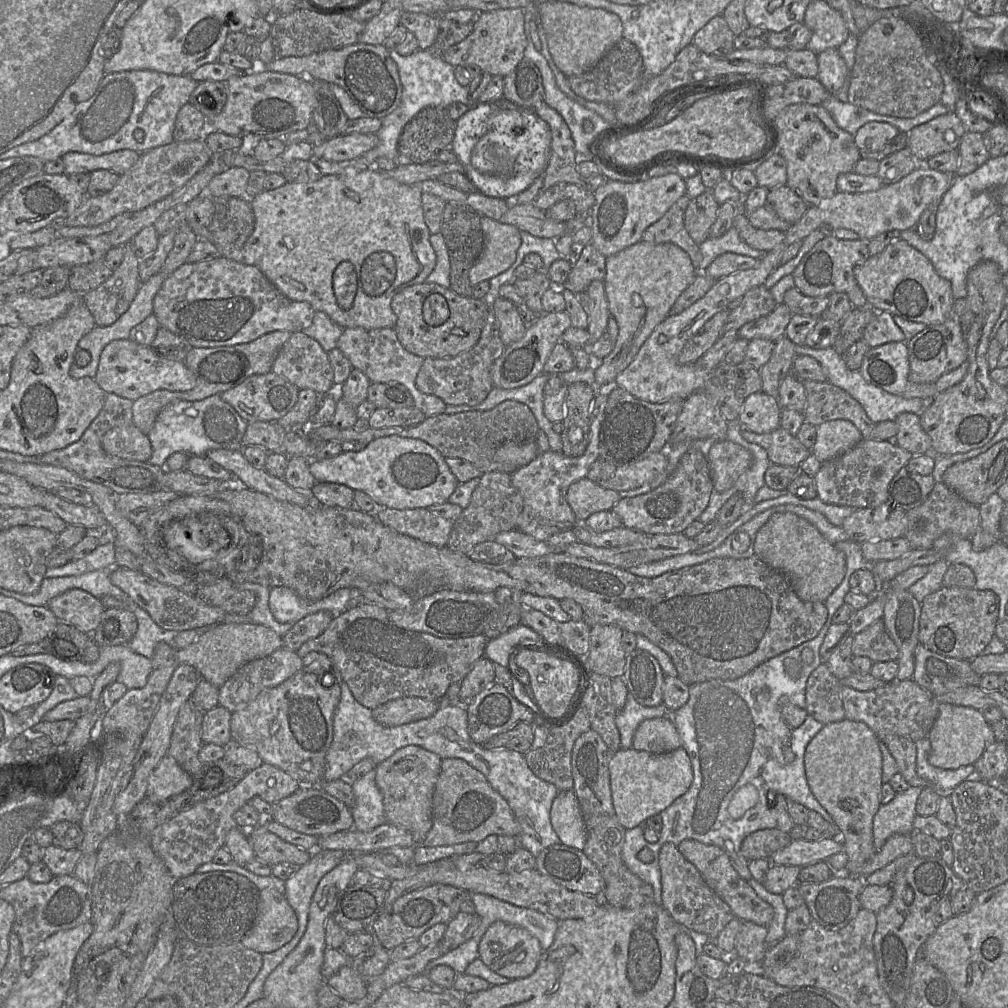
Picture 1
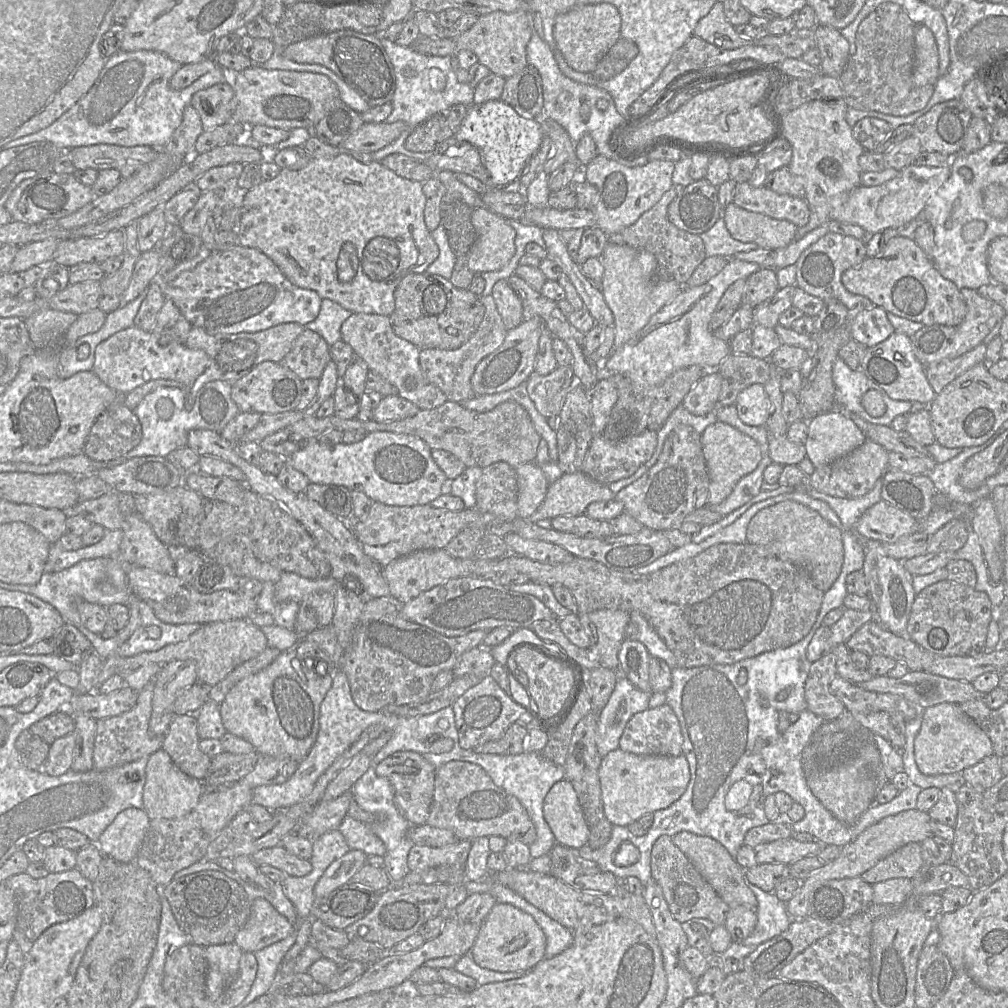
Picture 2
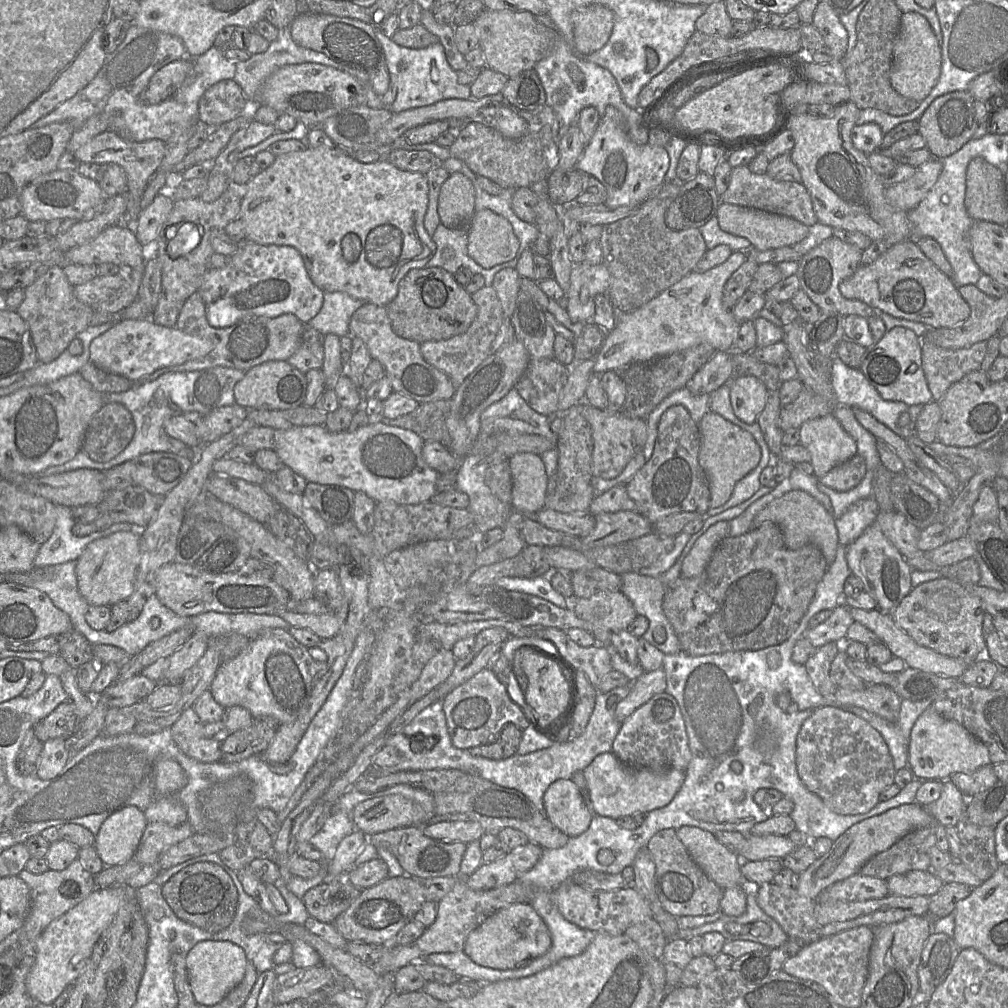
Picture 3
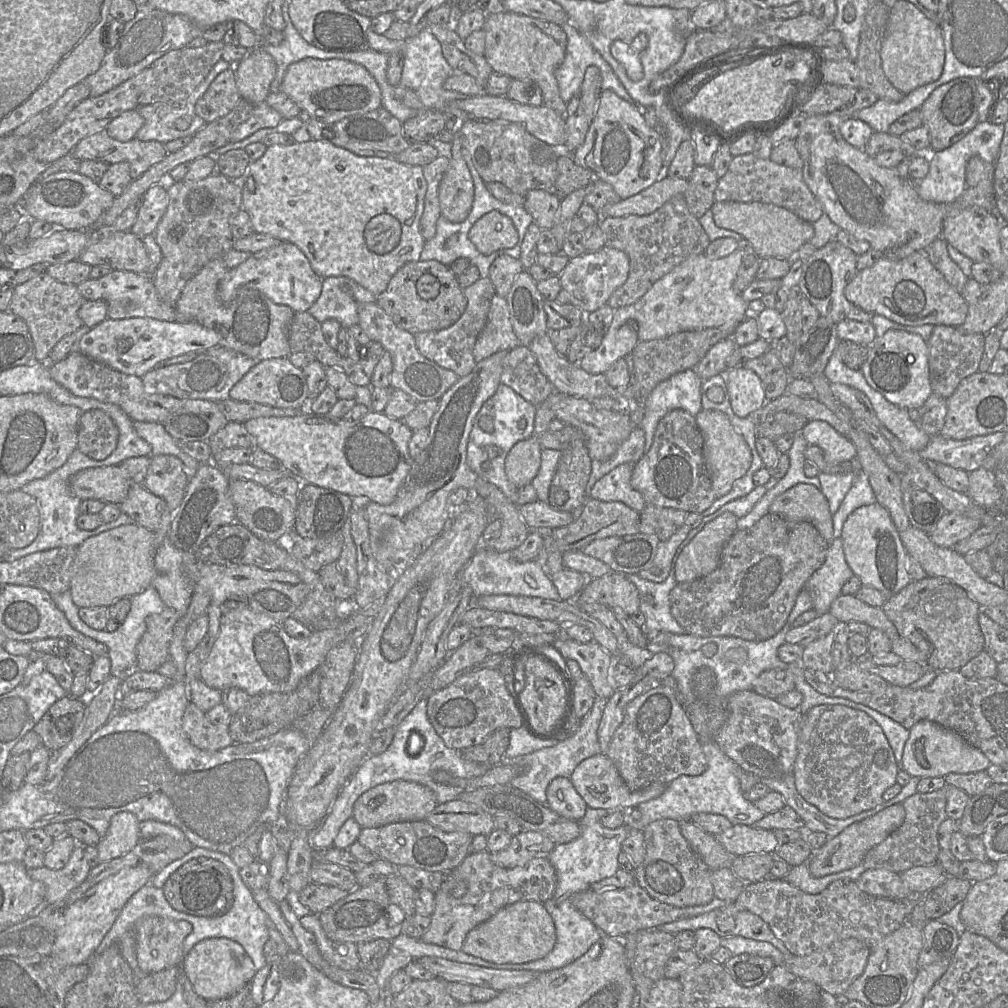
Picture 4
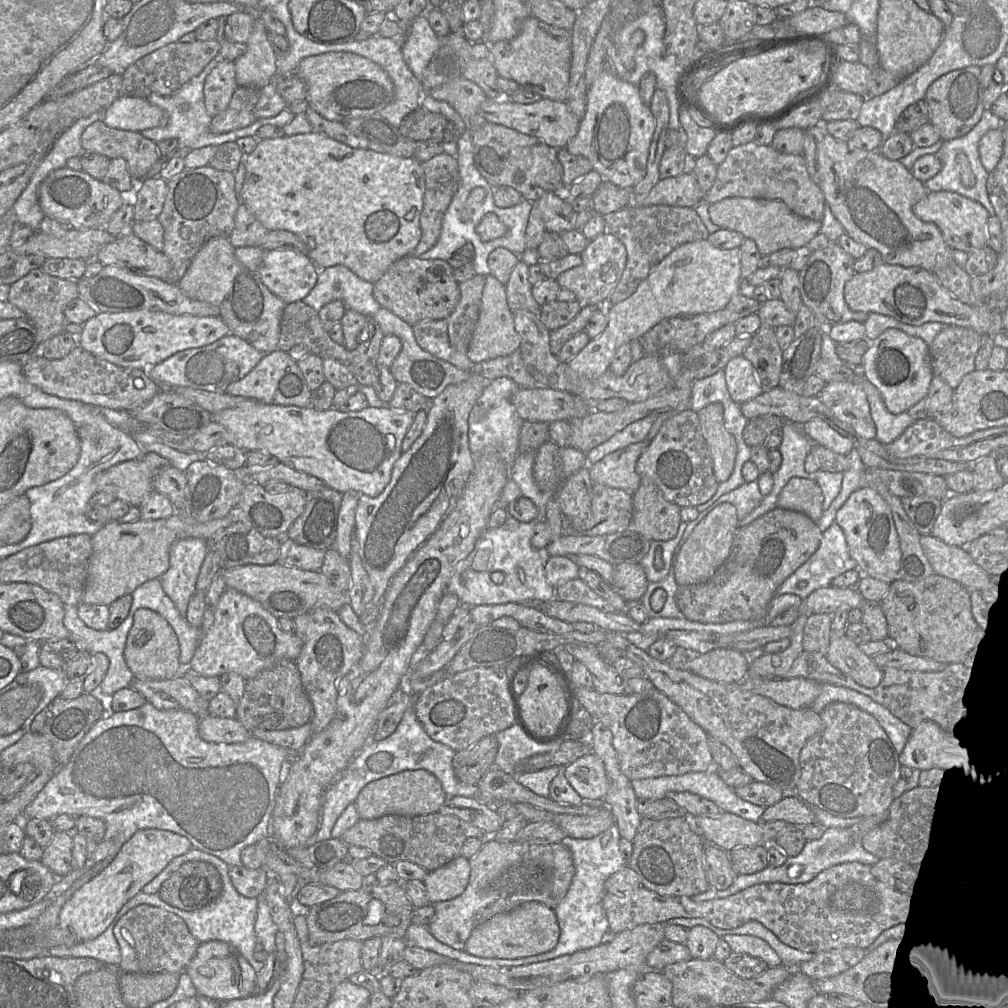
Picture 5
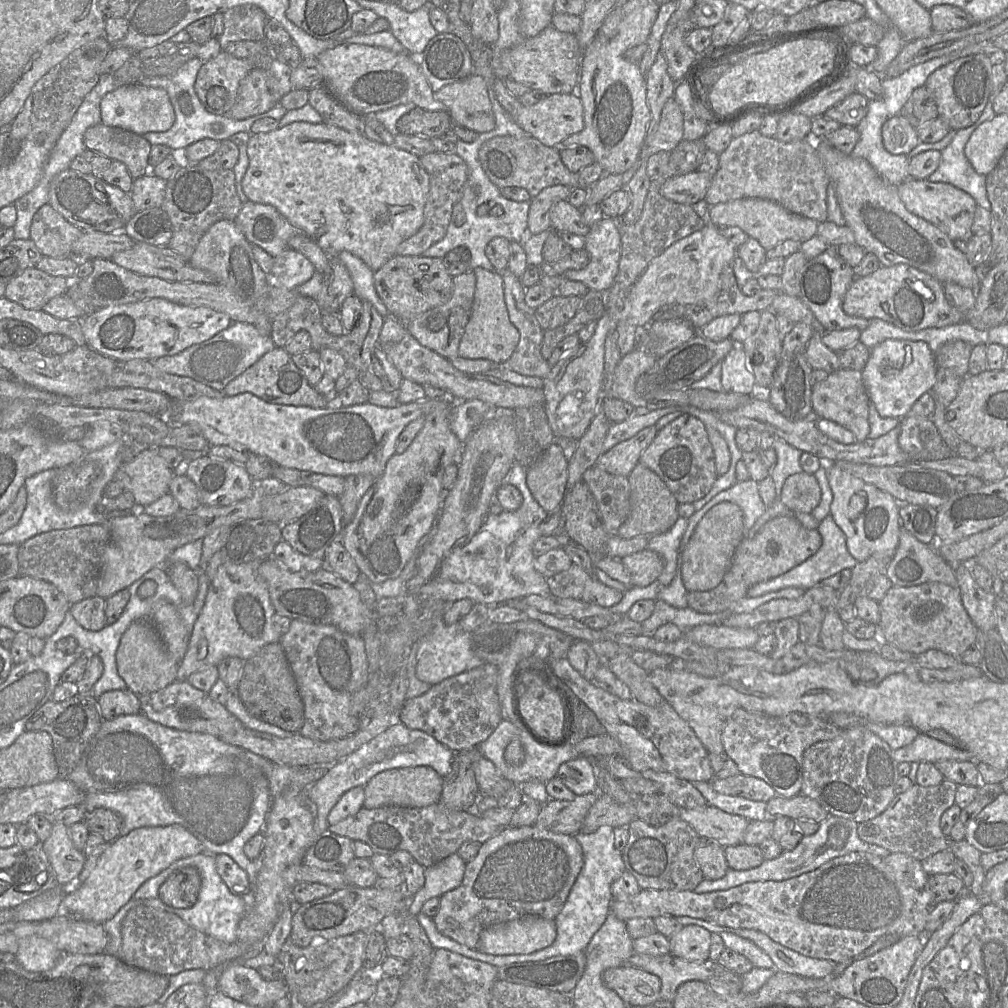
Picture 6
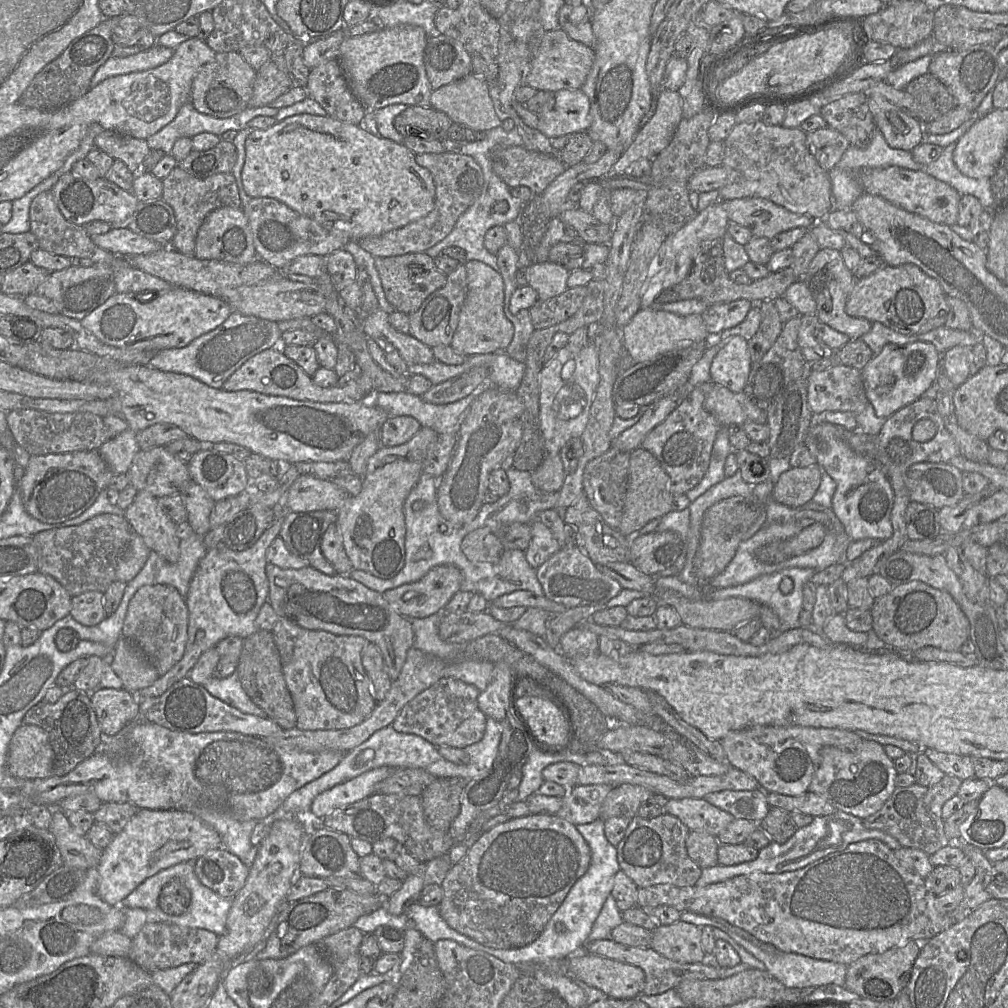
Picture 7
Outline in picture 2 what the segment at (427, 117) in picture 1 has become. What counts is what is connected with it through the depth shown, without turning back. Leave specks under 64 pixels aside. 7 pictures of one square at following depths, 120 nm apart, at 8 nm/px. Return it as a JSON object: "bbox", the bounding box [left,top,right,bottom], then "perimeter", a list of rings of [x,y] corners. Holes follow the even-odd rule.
{"bbox":[404,113,454,152],"perimeter":[[[438,113],[415,126],[404,146],[412,152],[434,152],[438,144],[454,135],[446,113]]]}

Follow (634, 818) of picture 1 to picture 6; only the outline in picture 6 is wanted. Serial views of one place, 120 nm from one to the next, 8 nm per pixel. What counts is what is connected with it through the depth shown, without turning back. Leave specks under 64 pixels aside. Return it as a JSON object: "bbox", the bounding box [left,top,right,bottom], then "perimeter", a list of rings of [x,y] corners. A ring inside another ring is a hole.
{"bbox":[556,756,599,795],"perimeter":[[[579,756],[561,764],[556,778],[561,780],[575,795],[599,792],[594,764],[585,756]]]}

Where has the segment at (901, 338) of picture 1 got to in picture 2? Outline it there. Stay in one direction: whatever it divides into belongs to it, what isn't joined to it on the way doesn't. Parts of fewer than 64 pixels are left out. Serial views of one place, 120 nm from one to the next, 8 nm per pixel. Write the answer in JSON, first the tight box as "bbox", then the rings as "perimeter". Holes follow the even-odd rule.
{"bbox":[849,307,895,348],"perimeter":[[[881,307],[853,313],[849,320],[851,338],[867,348],[888,339],[895,329]]]}

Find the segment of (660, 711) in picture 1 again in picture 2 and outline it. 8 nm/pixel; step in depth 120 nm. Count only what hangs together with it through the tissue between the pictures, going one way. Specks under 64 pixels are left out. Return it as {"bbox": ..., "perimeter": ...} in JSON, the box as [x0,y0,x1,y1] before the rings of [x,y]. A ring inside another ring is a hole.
{"bbox":[596,678,653,757],"perimeter":[[[627,678],[618,679],[606,706],[597,716],[596,747],[604,757],[619,748],[619,740],[630,718],[649,708],[653,692],[643,692]]]}

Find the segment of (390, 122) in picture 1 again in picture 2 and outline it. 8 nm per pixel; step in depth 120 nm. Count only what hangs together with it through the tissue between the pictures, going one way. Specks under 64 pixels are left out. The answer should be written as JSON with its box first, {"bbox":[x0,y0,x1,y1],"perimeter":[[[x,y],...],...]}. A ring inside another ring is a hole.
{"bbox":[369,35,474,161],"perimeter":[[[380,35],[379,38],[393,65],[396,77],[392,111],[385,122],[403,121],[408,125],[408,128],[391,144],[378,151],[369,153],[371,153],[373,161],[381,161],[394,153],[403,154],[418,161],[424,161],[433,153],[412,152],[404,146],[405,140],[412,129],[434,114],[446,113],[454,105],[474,105],[474,89],[468,83],[460,83],[457,80],[451,57],[423,55],[412,50],[411,47],[402,47],[396,41],[391,41],[383,35]]]}

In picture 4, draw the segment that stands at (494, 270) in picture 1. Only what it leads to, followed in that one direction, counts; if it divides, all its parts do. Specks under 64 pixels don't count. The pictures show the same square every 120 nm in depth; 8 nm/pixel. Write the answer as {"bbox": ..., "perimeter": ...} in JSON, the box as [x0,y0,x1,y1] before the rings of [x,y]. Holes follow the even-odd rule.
{"bbox":[468,210,518,255],"perimeter":[[[496,210],[479,218],[469,230],[468,237],[483,255],[513,248],[518,242],[518,232],[513,221]]]}

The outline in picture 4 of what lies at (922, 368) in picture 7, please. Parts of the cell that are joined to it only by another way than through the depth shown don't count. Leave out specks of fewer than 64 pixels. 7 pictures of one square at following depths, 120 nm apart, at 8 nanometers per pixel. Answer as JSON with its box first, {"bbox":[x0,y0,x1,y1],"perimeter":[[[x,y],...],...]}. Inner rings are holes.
{"bbox":[860,330,932,410],"perimeter":[[[888,330],[869,346],[868,356],[860,368],[866,381],[889,402],[907,410],[921,408],[932,393],[928,346],[920,335],[904,330]]]}

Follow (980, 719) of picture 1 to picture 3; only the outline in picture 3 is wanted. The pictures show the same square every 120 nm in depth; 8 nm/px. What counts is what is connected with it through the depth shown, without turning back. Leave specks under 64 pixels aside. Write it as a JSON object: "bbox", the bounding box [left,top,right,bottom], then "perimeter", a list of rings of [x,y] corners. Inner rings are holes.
{"bbox":[908,706,990,780],"perimeter":[[[929,706],[916,720],[910,733],[908,743],[908,766],[914,779],[946,780],[956,772],[972,773],[982,766],[990,764],[987,746],[960,723],[949,720]]]}

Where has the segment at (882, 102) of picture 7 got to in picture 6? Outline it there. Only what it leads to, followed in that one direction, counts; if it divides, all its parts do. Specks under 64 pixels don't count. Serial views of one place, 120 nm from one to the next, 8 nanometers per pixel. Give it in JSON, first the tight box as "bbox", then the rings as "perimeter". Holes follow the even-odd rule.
{"bbox":[882,114,919,155],"perimeter":[[[901,114],[886,120],[882,125],[885,149],[894,155],[908,155],[919,143],[917,130]]]}

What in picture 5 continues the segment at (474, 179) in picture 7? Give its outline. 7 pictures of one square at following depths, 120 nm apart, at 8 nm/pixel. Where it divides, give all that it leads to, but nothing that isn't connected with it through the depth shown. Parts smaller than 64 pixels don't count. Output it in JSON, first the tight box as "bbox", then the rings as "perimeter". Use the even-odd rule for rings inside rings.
{"bbox":[412,153,458,257],"perimeter":[[[442,153],[422,162],[421,167],[425,174],[425,191],[423,209],[420,215],[421,238],[412,256],[419,257],[431,249],[440,236],[442,219],[458,186],[458,163],[455,157]]]}

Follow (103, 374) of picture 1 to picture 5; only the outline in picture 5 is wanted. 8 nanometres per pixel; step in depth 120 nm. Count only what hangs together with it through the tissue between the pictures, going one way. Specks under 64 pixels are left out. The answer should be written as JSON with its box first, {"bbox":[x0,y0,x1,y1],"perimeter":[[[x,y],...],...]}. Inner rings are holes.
{"bbox":[76,309,229,371],"perimeter":[[[142,309],[128,312],[97,313],[83,324],[81,334],[76,337],[79,346],[100,359],[118,366],[148,371],[150,366],[164,361],[179,351],[212,344],[229,333],[229,327],[219,316],[174,315],[158,310]]]}

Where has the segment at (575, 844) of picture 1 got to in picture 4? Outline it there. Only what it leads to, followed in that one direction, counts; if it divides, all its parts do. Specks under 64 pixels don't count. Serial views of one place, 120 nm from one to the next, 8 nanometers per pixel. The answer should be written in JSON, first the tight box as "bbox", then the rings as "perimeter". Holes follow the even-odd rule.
{"bbox":[546,778,588,821],"perimeter":[[[569,778],[553,779],[547,788],[546,795],[548,807],[560,816],[572,821],[580,821],[585,816],[588,805]]]}

